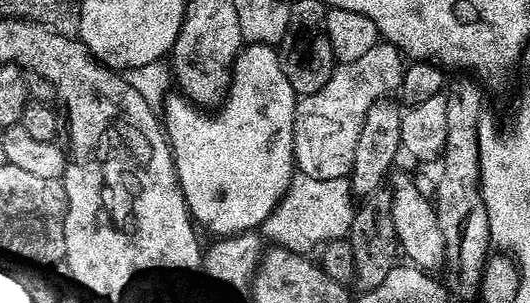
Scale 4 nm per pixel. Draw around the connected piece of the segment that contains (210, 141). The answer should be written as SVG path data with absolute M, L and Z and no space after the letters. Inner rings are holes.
M247 43L242 51L238 53L238 59L234 62L230 87L220 105L215 116L206 116L203 109L189 103L185 96L181 94L167 95L160 108L160 120L164 125L167 140L170 142L170 151L174 153L174 175L178 178L178 185L182 187L182 197L186 200L186 209L190 211L191 217L199 225L201 223L213 235L218 238L233 238L241 233L257 229L264 222L277 205L290 186L290 180L296 173L294 162L294 106L296 95L294 88L290 85L291 77L282 68L282 63L278 57L278 48L268 44Z

